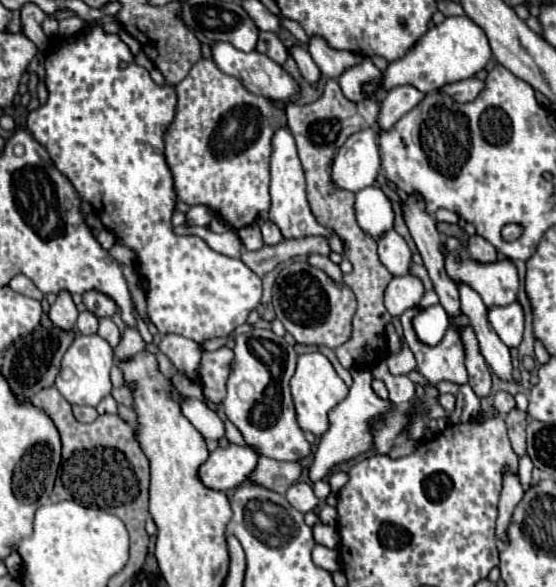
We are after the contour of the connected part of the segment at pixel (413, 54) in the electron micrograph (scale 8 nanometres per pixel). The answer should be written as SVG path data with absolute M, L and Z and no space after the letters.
M446 17L440 25L434 25L434 27L408 51L406 57L402 57L402 59L398 59L398 61L392 61L392 63L388 65L388 69L382 73L382 83L376 87L376 91L380 91L380 89L392 89L392 87L398 87L398 85L414 85L414 87L420 89L422 93L430 93L430 91L436 91L436 89L448 85L448 83L456 83L456 81L474 77L480 69L486 67L486 63L490 61L490 57L492 57L492 51L490 51L486 33L484 33L474 21L470 21L468 17Z

